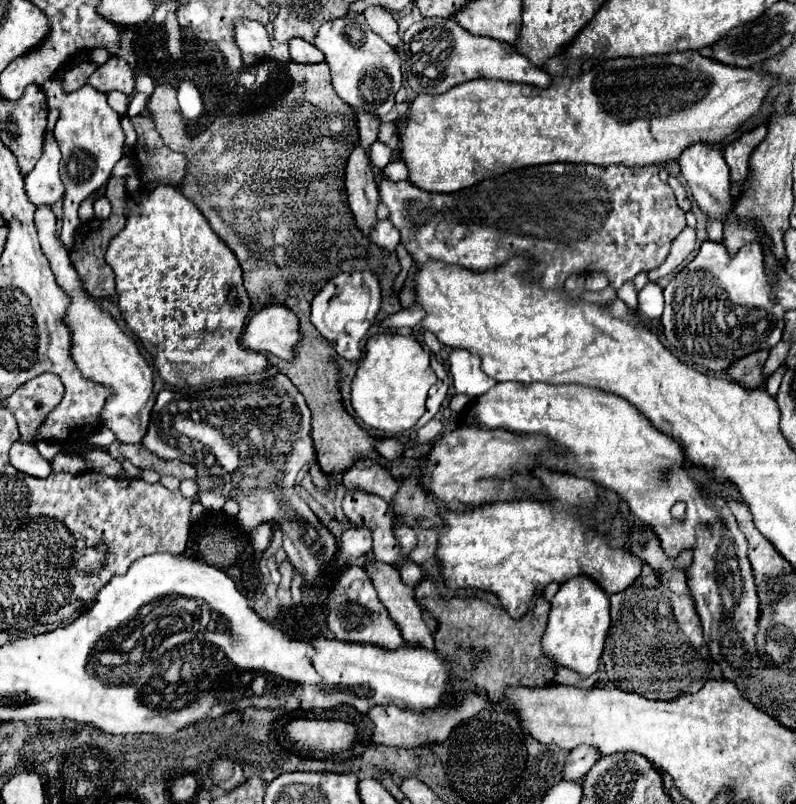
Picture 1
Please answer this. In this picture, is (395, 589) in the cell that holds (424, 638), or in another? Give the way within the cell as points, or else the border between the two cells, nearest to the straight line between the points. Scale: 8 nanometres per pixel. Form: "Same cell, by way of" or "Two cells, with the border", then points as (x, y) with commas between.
Same cell, by way of (410, 607)

